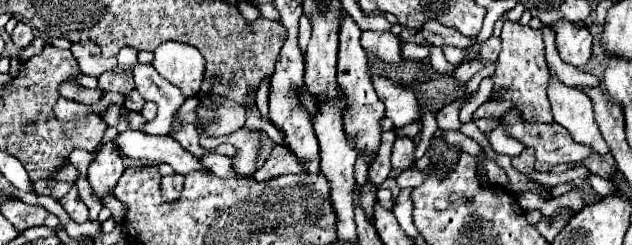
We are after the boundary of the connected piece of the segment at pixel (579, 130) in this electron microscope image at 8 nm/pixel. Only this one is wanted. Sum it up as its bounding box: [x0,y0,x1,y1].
[547,75,609,155]

